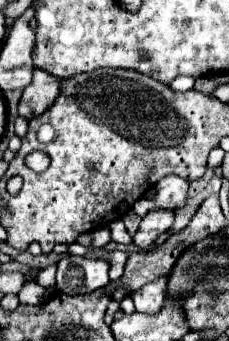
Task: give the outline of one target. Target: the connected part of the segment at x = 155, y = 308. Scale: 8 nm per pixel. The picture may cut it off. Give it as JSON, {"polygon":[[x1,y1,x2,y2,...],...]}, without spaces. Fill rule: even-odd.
{"polygon":[[157,278,131,294,137,312,157,314,165,306,165,278]]}

